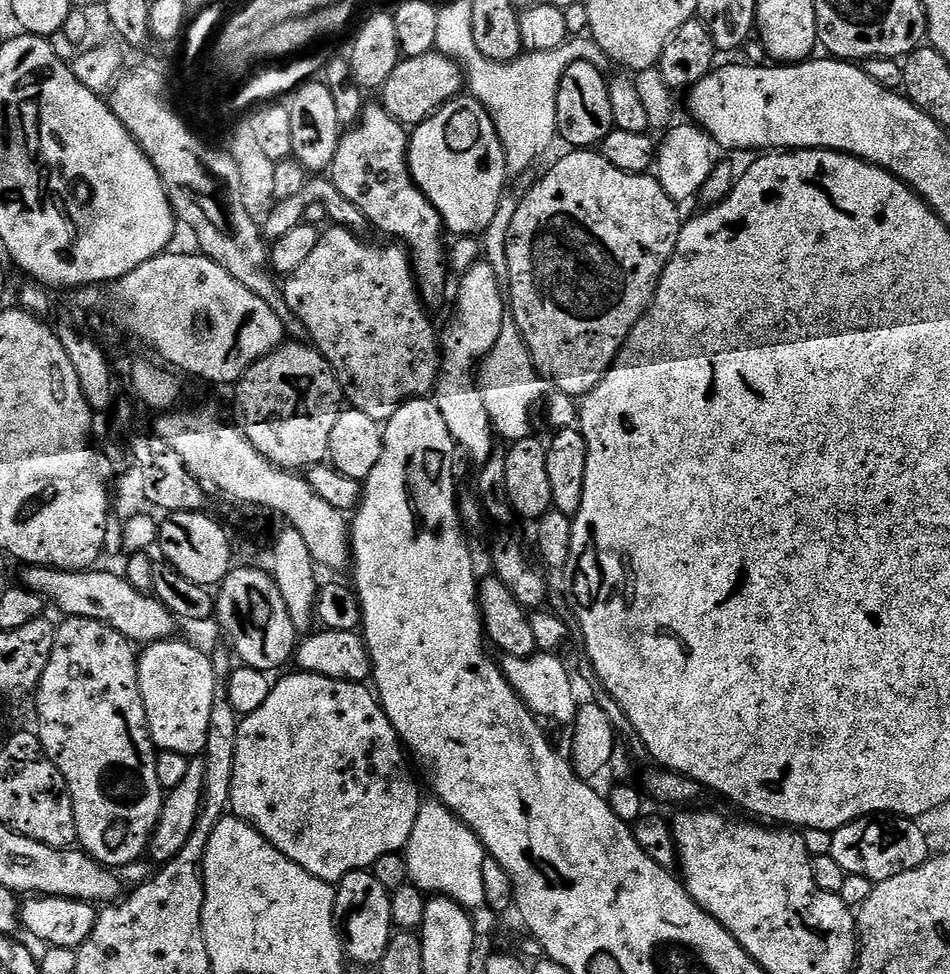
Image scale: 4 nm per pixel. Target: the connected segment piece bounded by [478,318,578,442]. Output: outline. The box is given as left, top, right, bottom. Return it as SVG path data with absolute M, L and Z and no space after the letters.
M511 318L505 319L498 334L498 342L494 342L490 354L486 354L480 361L478 379L482 390L482 403L486 405L486 414L490 414L492 431L499 439L501 436L504 442L533 435L532 411L536 404L547 398L548 392L548 420L553 424L553 429L569 427L577 419L577 401L565 392L550 391L548 381L534 366L532 355L526 346L526 338L522 338L522 330L518 330L515 320Z

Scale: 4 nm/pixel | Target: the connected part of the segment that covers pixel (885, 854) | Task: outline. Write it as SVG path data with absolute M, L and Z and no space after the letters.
M877 814L875 816L859 816L854 822L837 828L832 833L832 854L834 862L842 866L842 870L849 876L865 876L873 882L886 878L894 878L894 874L906 874L906 870L914 870L922 866L930 858L925 835L919 830L915 819L891 814Z

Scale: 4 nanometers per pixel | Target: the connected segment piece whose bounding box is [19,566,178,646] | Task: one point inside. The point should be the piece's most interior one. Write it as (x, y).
(139, 616)

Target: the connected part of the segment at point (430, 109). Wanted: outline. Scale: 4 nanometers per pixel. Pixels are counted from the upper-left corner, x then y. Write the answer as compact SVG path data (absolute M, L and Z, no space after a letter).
M435 50L422 54L421 56L409 56L401 59L400 65L394 70L394 74L390 74L390 78L384 83L382 89L382 107L405 126L415 126L421 124L423 120L429 120L442 105L450 102L456 96L461 95L462 89L465 87L466 77L464 69L461 68L457 60L451 60L449 56L444 56L441 52Z

